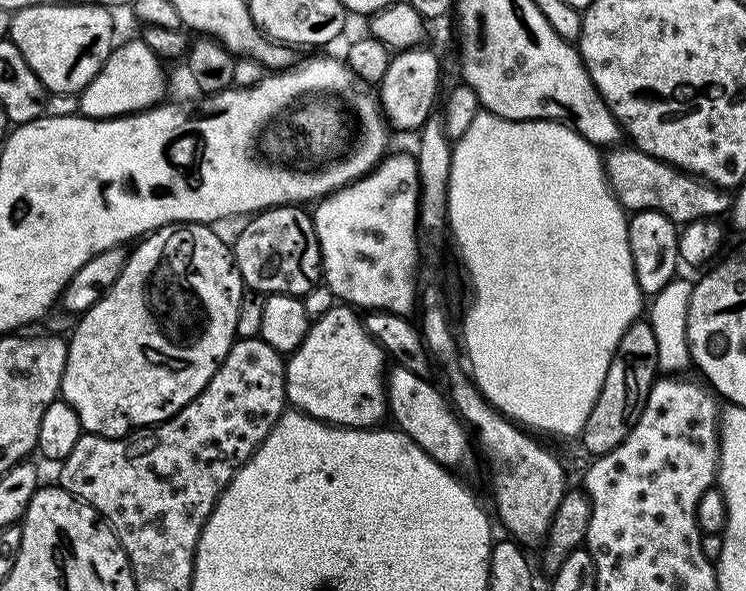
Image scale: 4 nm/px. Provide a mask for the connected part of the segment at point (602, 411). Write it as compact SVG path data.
M639 318L622 334L616 353L613 354L606 371L605 381L602 382L601 393L598 394L584 428L579 432L578 440L584 443L589 457L595 458L606 454L627 438L646 406L652 385L658 379L659 367L658 342L654 338L654 326L649 324L647 319Z

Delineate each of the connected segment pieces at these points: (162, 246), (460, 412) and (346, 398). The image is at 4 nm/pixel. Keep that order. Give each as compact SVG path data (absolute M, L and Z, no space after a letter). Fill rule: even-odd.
M181 222L178 224L167 224L165 228L157 228L156 231L147 233L147 235L137 243L141 244L138 245L136 249L131 249L131 251L128 252L128 261L124 263L122 274L118 274L118 282L114 282L114 286L110 286L110 290L107 294L98 302L94 302L94 306L90 306L88 311L83 313L83 315L77 319L80 321L77 322L76 329L73 330L72 336L70 335L70 339L68 340L68 357L66 358L66 370L62 374L62 382L60 383L60 396L74 409L74 411L76 411L78 418L80 419L80 427L85 433L94 436L106 436L109 438L123 438L129 435L133 430L143 430L149 426L161 424L164 420L169 420L174 414L181 412L182 409L210 382L210 378L214 378L214 374L222 366L226 354L238 339L236 335L236 331L238 330L238 310L244 301L246 289L244 287L244 280L240 277L239 270L236 269L236 260L232 256L232 249L229 241L224 241L212 228L215 227L209 226L204 222Z
M453 374L450 403L456 415L474 433L479 451L481 448L488 459L488 468L492 471L492 496L496 499L496 512L509 532L505 533L525 549L539 549L548 536L552 519L570 484L564 477L563 462L534 437L527 436L528 432L519 423L501 415L499 409L491 406L467 375Z
M336 306L340 308L332 308L329 312L324 312L320 317L311 321L306 338L296 347L295 352L291 353L286 360L286 390L288 391L287 403L293 409L306 413L307 416L313 416L316 420L323 420L325 424L339 426L341 428L359 428L361 430L372 430L381 423L383 416L389 415L388 410L388 390L386 387L386 367L384 368L384 360L386 361L386 353L372 336L364 328L364 321L351 307Z

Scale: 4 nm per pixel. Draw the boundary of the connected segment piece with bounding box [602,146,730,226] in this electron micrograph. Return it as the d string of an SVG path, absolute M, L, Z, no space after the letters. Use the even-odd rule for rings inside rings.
M612 146L603 153L604 171L608 185L621 206L629 213L658 210L666 214L678 226L694 223L696 220L720 218L730 208L730 196L725 189L701 180L691 172L681 172L665 160L654 158L635 146Z

